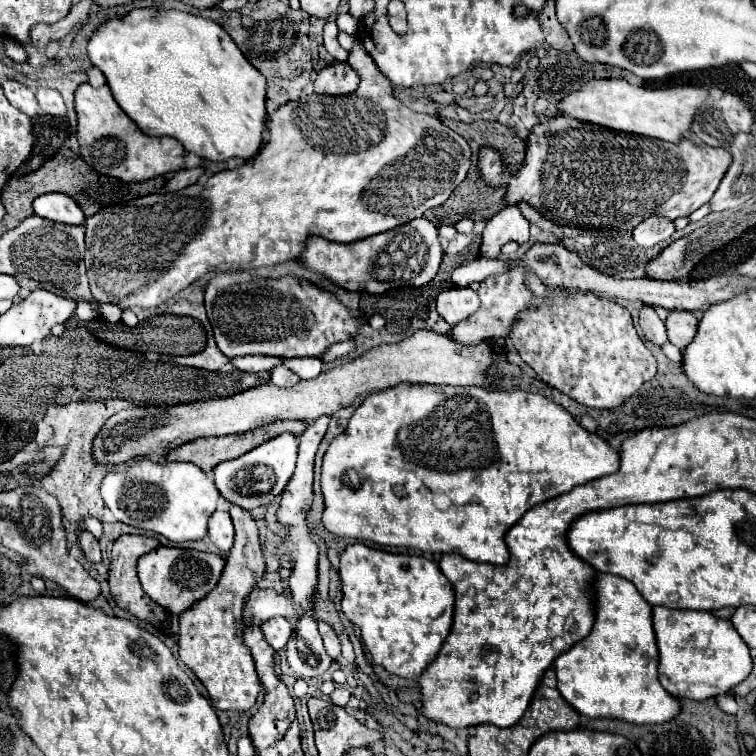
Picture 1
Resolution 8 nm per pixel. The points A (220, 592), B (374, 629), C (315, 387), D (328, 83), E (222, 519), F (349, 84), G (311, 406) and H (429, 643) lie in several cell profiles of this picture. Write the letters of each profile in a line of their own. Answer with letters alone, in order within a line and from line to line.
A
B H
C G
D F
E

